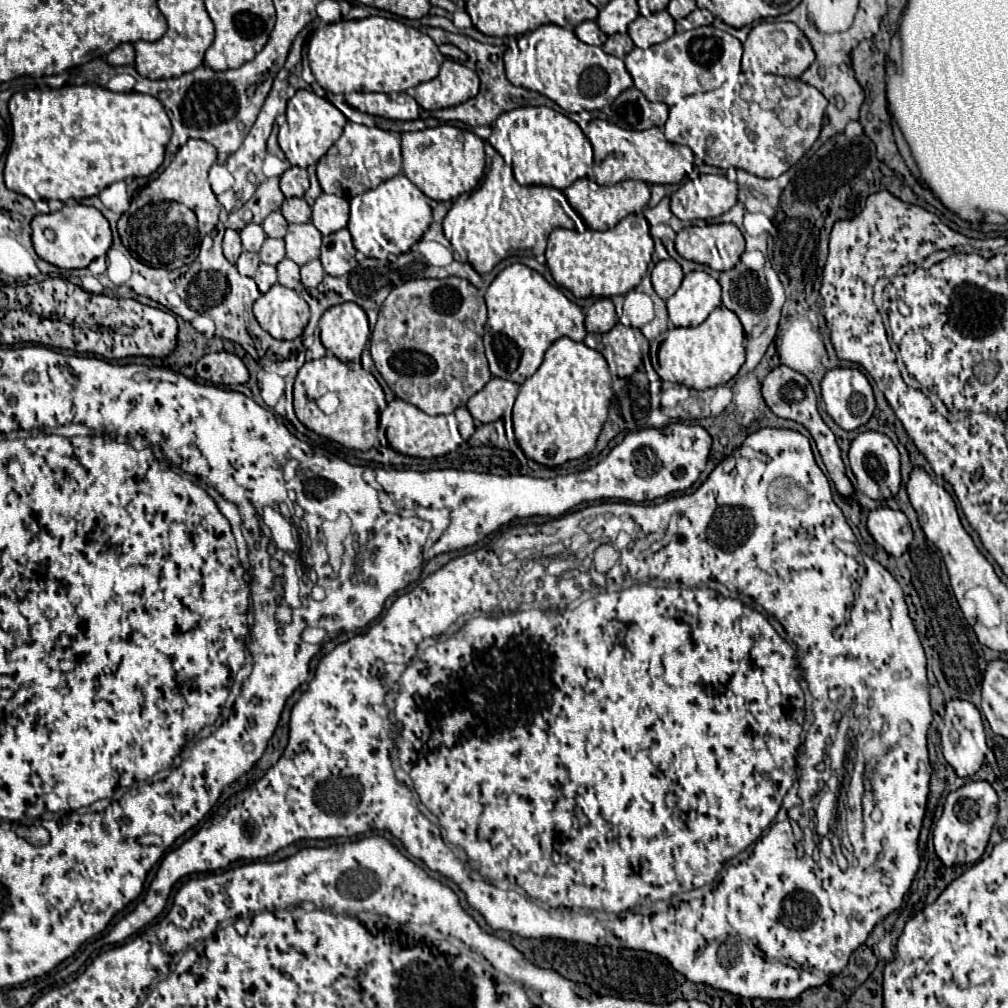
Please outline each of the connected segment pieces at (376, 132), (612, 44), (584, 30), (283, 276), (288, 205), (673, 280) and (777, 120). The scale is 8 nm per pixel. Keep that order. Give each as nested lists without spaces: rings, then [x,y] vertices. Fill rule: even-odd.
[[[347,122],[341,138],[317,164],[317,178],[327,194],[353,198],[401,172],[401,134]]]
[[[615,34],[615,36],[609,36],[607,42],[603,44],[603,50],[607,54],[613,54],[617,58],[625,58],[631,50],[633,50],[633,40],[628,34]]]
[[[581,22],[577,28],[575,28],[575,34],[581,42],[585,44],[595,44],[595,46],[601,46],[605,42],[605,34],[599,30],[597,22]]]
[[[285,258],[277,264],[277,274],[279,274],[279,284],[283,284],[287,288],[297,288],[301,282],[299,266],[289,258]]]
[[[287,198],[281,206],[281,212],[287,222],[309,222],[311,220],[311,208],[305,202],[305,198]]]
[[[673,258],[657,262],[657,266],[655,266],[653,272],[651,272],[653,288],[655,288],[655,292],[657,292],[663,300],[671,298],[671,296],[677,292],[681,280],[683,280],[683,270],[681,270],[681,266],[679,266]]]
[[[745,72],[735,82],[711,92],[681,96],[673,105],[663,128],[669,142],[689,146],[709,166],[723,170],[733,166],[761,178],[777,178],[817,140],[827,100],[817,88],[797,78]],[[777,110],[793,110],[793,124],[785,126]]]

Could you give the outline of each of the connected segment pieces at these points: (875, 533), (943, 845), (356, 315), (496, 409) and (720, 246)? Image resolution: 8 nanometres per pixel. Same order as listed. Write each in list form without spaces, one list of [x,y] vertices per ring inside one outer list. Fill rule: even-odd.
[[[879,506],[869,512],[867,530],[875,542],[893,556],[901,556],[913,540],[907,516],[901,510],[891,510],[889,506]]]
[[[983,780],[967,782],[963,788],[951,792],[945,800],[943,814],[935,822],[935,830],[933,830],[933,844],[939,860],[947,868],[955,864],[977,862],[987,848],[995,818],[997,818],[997,794],[989,786],[989,782]]]
[[[355,302],[329,308],[321,316],[319,328],[323,346],[343,362],[359,360],[371,334],[367,314]]]
[[[491,378],[483,390],[473,394],[467,402],[467,410],[471,416],[483,424],[495,422],[505,416],[507,410],[512,410],[517,398],[519,386],[515,382],[503,378]]]
[[[707,224],[707,226],[687,226],[677,232],[675,248],[685,260],[707,264],[713,270],[731,270],[745,250],[745,238],[735,224]]]

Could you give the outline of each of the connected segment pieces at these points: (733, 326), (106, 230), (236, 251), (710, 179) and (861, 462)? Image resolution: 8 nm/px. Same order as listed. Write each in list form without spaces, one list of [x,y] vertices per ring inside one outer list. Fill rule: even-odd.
[[[715,308],[709,318],[695,328],[671,328],[665,332],[665,340],[657,348],[655,372],[661,380],[675,382],[695,390],[707,390],[727,384],[745,362],[743,326],[729,308]]]
[[[65,204],[53,214],[37,214],[31,221],[33,248],[45,262],[57,268],[85,268],[91,260],[101,258],[111,248],[113,236],[107,218],[93,206]]]
[[[225,230],[225,238],[223,238],[223,254],[225,258],[235,264],[239,254],[241,254],[241,240],[239,234],[235,230]]]
[[[702,174],[693,182],[685,182],[671,196],[671,212],[682,221],[707,220],[727,212],[735,202],[737,202],[737,182],[727,180],[725,175]]]
[[[867,430],[867,432],[861,432],[859,436],[855,436],[851,440],[851,448],[849,448],[849,466],[857,478],[859,490],[863,494],[867,494],[869,498],[887,500],[897,494],[899,484],[901,484],[899,450],[895,448],[895,444],[891,442],[889,436],[875,432],[875,430]]]

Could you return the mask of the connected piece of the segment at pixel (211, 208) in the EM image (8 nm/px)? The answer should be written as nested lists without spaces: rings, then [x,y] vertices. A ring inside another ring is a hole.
[[[187,140],[179,148],[171,164],[161,172],[161,176],[137,192],[139,204],[157,204],[163,200],[175,200],[179,204],[187,204],[187,208],[195,212],[195,220],[199,220],[199,236],[210,234],[219,218],[219,202],[207,180],[207,172],[215,162],[217,162],[217,152],[211,144],[207,144],[205,140]]]

